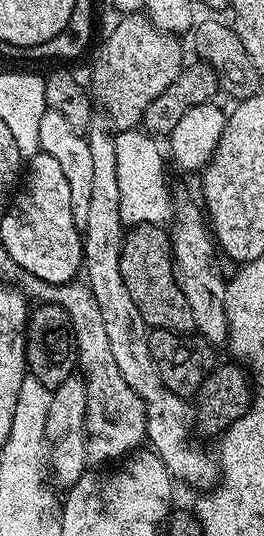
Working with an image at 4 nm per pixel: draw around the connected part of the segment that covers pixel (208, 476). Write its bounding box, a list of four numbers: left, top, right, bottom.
[81,127,219,491]

